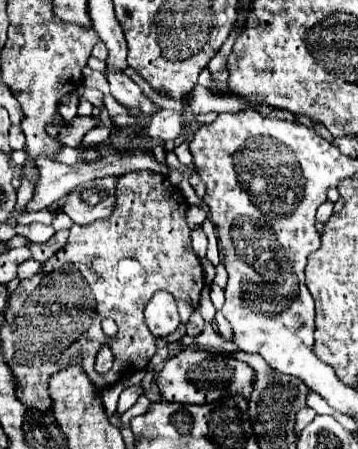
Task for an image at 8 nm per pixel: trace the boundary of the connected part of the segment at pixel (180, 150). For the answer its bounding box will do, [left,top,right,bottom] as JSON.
[173,141,192,166]

